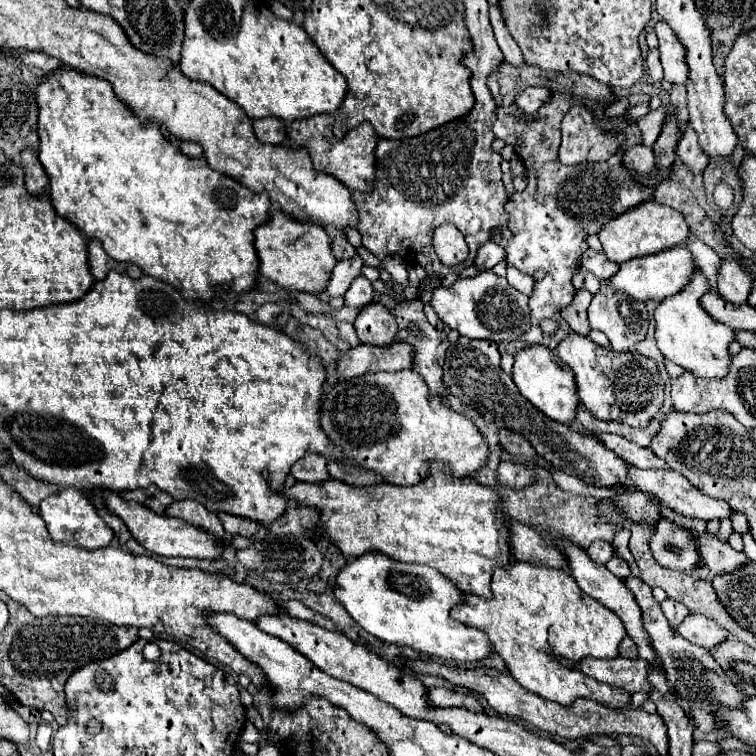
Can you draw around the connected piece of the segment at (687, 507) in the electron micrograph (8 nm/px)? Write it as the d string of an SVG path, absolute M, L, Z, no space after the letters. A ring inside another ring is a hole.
M632 468L632 484L646 492L652 494L662 506L668 506L672 512L688 516L688 518L698 518L698 520L724 520L732 516L732 508L724 502L724 500L716 500L710 498L706 494L700 494L692 484L688 484L688 480L684 480L684 476L672 472L672 470L638 470Z

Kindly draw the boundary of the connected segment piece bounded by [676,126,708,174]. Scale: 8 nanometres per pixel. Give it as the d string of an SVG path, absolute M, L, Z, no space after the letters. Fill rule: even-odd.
M692 126L684 130L684 140L678 144L678 158L680 162L692 172L692 174L702 174L704 168L708 166L708 158L704 158L704 152L700 152L696 132L692 132Z

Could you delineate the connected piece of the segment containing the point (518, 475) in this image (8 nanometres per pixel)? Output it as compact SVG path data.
M500 462L498 482L508 488L526 488L534 484L534 470L522 462Z

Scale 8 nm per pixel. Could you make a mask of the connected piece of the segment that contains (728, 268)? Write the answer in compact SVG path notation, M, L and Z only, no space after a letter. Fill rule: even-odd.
M724 260L718 274L718 294L732 304L744 304L752 290L752 276L732 260Z

